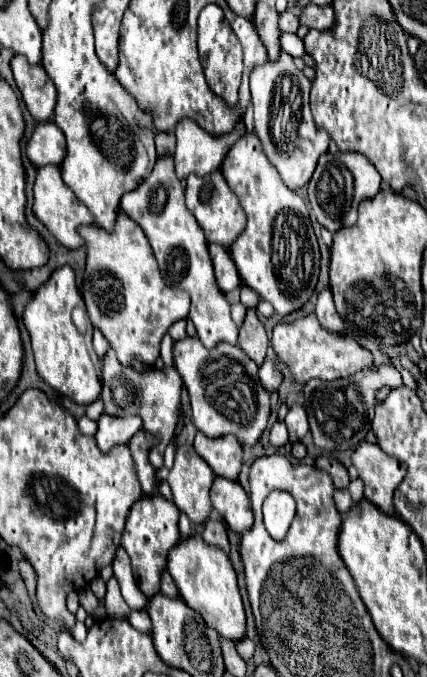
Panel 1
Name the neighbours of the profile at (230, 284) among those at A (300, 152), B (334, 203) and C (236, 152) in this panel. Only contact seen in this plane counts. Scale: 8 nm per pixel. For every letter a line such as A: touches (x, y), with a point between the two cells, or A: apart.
A: apart
B: apart
C: touches (234, 264)

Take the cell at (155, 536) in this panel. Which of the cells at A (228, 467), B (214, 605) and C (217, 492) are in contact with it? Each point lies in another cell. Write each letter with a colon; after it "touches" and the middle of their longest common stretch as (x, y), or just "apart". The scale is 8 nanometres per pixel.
A: apart
B: touches (168, 552)
C: apart

